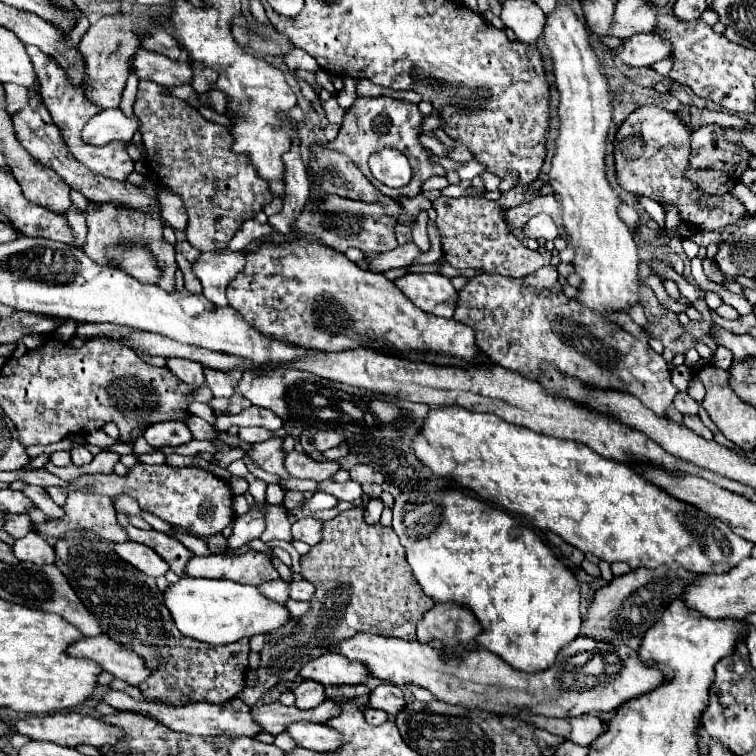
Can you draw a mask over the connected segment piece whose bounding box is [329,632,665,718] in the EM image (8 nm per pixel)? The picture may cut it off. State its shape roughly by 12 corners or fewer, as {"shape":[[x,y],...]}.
{"shape":[[357,632],[329,650],[373,678],[487,712],[611,712],[665,682],[577,636],[527,674],[485,648]]}

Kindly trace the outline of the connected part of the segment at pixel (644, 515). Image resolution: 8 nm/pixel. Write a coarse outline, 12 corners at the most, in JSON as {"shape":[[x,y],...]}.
{"shape":[[431,406],[415,456],[581,552],[727,572],[753,544],[627,464]]}

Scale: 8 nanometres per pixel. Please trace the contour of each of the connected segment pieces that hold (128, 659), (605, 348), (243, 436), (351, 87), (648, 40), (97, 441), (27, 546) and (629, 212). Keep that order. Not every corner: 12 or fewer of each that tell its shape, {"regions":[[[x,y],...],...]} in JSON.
{"regions":[[[85,636],[69,656],[97,662],[115,678],[137,686],[149,672],[141,658],[117,642]],[[555,266],[479,274],[453,318],[531,380],[555,366],[667,418],[679,390],[647,336],[609,338]],[[261,427],[240,428],[241,441],[251,444],[268,440],[273,432]],[[343,78],[345,86],[337,94],[341,108],[351,108],[355,102],[353,78]],[[637,34],[617,56],[631,66],[651,66],[673,54],[661,34]],[[102,429],[85,436],[88,443],[101,449],[117,442]],[[29,532],[13,544],[23,562],[53,564],[55,552],[41,534]],[[626,204],[619,207],[619,216],[635,229],[639,226],[639,215]]]}

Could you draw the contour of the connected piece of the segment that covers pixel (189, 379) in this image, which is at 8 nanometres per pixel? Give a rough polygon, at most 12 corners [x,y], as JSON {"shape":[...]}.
{"shape":[[169,358],[167,368],[185,384],[205,384],[203,366]]}

